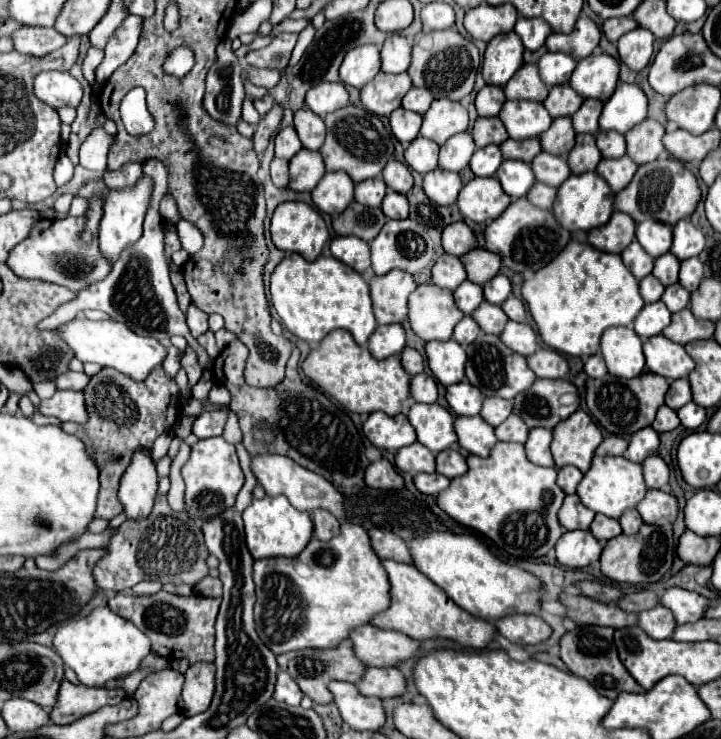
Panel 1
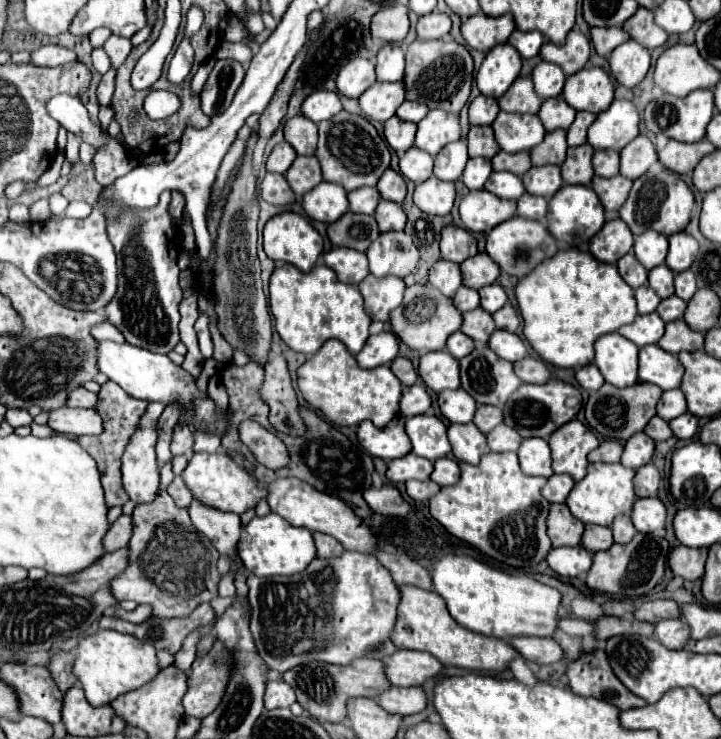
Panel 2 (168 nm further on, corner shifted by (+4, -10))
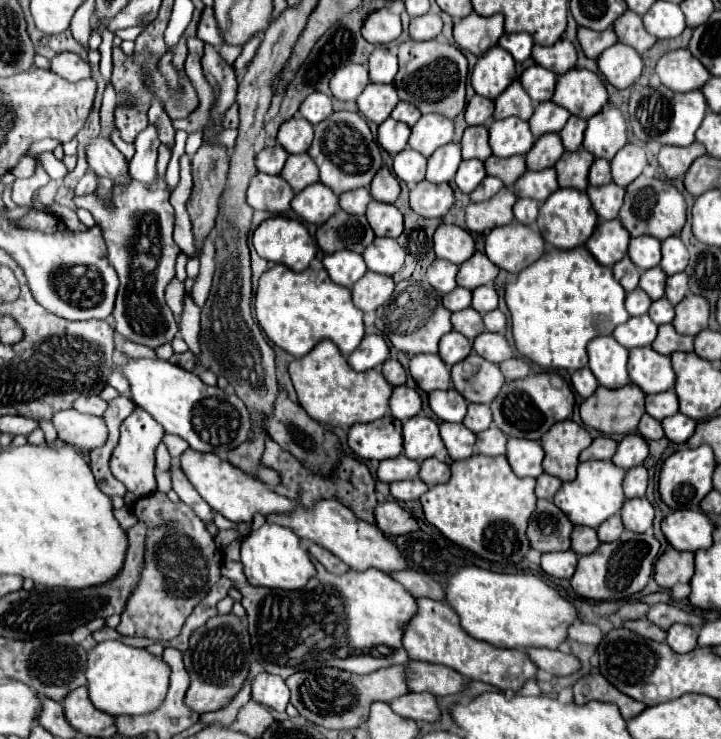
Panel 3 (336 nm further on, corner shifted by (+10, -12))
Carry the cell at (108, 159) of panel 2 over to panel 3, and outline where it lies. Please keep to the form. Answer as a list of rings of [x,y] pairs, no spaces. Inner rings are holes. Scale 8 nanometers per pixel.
[[[87,172],[81,180],[79,180],[79,184],[77,184],[77,188],[75,188],[75,194],[77,196],[83,196],[83,194],[89,194],[89,192],[95,192],[95,188],[97,188],[97,176],[93,174],[93,172]]]

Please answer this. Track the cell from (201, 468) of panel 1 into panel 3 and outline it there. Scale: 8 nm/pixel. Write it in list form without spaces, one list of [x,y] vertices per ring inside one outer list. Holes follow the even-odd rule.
[[[187,448],[181,454],[181,470],[187,476],[187,480],[193,484],[193,488],[201,494],[201,498],[215,512],[219,512],[231,522],[251,522],[255,512],[261,512],[265,516],[269,512],[289,512],[291,508],[295,508],[295,502],[275,494],[265,482],[241,472],[239,468],[235,468],[227,460],[221,460],[215,454],[201,454]]]

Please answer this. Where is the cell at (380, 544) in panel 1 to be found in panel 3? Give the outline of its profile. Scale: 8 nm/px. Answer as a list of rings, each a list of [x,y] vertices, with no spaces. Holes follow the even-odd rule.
[[[405,568],[405,570],[391,572],[391,578],[397,580],[399,584],[403,584],[403,588],[415,598],[425,596],[425,598],[433,598],[433,600],[445,600],[443,588],[435,580],[431,580],[429,576],[425,576],[421,572]]]

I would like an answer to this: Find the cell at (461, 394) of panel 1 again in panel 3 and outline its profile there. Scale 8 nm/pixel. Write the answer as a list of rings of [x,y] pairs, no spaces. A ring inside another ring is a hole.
[[[433,390],[429,406],[443,422],[463,422],[467,412],[467,400],[457,390]]]

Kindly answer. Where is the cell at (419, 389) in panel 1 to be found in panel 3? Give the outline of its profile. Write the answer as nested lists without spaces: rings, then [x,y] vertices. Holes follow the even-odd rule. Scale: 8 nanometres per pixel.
[[[397,386],[391,394],[389,406],[391,406],[391,414],[397,420],[405,422],[421,412],[421,396],[417,394],[417,390],[409,386]]]

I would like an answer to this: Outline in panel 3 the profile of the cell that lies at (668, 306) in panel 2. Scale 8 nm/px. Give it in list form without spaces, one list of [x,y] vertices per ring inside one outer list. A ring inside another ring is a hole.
[[[659,298],[651,304],[649,308],[649,316],[655,324],[667,324],[667,322],[673,322],[675,318],[675,308],[673,304],[667,300],[667,298]]]

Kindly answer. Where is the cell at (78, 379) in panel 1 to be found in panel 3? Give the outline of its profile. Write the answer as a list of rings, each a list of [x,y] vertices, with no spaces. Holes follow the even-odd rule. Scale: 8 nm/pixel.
[[[79,396],[75,402],[73,402],[73,408],[77,412],[83,412],[83,414],[93,414],[93,416],[103,416],[105,412],[105,400],[101,400],[99,396]]]

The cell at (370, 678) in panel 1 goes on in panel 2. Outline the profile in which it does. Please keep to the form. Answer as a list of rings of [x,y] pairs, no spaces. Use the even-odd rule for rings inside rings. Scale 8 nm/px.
[[[391,686],[387,692],[383,692],[377,698],[379,706],[383,706],[387,712],[409,716],[423,712],[427,708],[427,696],[423,688],[399,688]]]

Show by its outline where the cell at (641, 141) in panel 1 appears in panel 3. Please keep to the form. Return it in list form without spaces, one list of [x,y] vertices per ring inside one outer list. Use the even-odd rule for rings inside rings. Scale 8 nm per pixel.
[[[625,144],[625,148],[621,148],[611,160],[613,182],[627,186],[643,172],[645,166],[647,166],[645,150],[637,144]]]

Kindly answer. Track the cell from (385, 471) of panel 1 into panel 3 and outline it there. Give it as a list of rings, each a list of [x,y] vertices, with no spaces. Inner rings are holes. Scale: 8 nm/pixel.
[[[383,502],[375,506],[375,522],[385,534],[407,534],[417,530],[415,518],[397,502]]]

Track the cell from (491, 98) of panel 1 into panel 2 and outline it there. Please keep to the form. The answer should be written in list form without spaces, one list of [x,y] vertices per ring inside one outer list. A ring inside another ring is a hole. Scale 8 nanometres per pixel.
[[[477,96],[471,106],[469,106],[469,122],[473,126],[483,126],[483,124],[493,124],[493,120],[499,114],[499,106],[495,98],[487,96]]]

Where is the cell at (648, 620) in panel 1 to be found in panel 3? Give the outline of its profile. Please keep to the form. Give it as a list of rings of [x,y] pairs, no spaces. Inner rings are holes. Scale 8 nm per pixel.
[[[673,624],[667,630],[665,642],[669,644],[671,650],[675,650],[679,654],[691,652],[697,646],[697,630],[691,628],[691,626],[687,626],[687,624]]]

